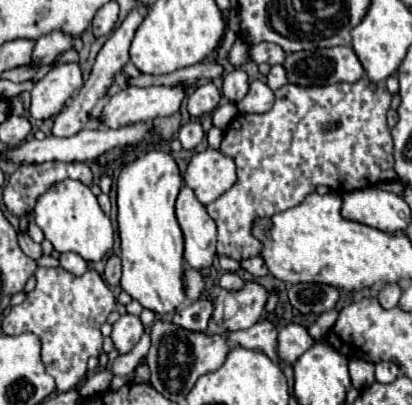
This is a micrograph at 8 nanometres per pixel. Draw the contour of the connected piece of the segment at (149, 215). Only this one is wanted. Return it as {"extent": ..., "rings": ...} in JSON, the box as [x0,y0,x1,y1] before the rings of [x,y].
{"extent":[118,151,186,315],"rings":[[[148,151],[124,165],[118,177],[118,231],[122,241],[122,281],[120,287],[142,307],[164,315],[176,311],[176,305],[186,301],[184,289],[184,237],[174,215],[174,201],[182,187],[182,177],[174,159],[164,151]]]}

